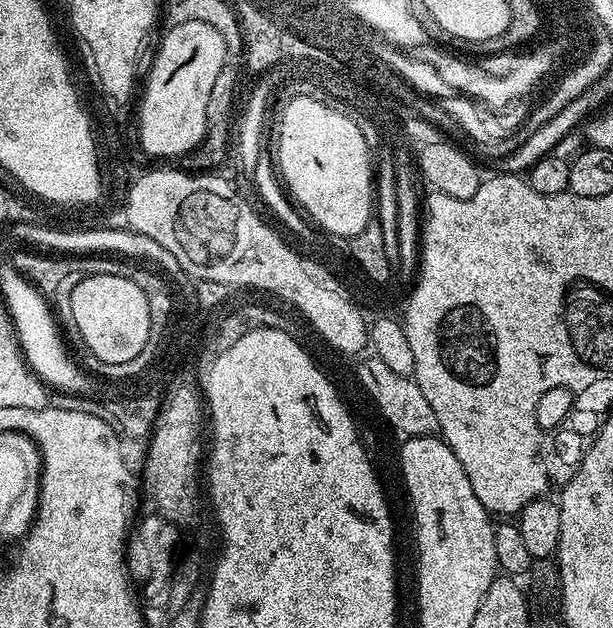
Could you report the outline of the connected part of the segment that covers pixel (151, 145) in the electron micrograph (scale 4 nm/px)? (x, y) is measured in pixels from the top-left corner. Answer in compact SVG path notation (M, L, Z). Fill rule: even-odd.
M190 21L167 28L164 40L156 51L156 60L146 72L148 81L144 103L144 136L139 140L145 156L177 155L183 157L204 142L206 101L210 89L220 76L224 61L222 33L209 23Z

